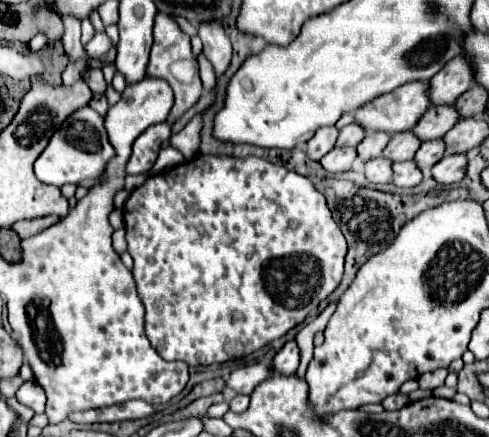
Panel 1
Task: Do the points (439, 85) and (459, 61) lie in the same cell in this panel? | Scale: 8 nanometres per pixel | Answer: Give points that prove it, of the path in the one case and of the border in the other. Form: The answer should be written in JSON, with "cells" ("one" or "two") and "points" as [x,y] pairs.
{"cells":"one","points":[[443,88]]}

